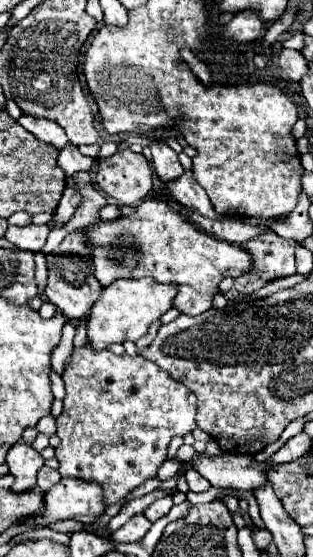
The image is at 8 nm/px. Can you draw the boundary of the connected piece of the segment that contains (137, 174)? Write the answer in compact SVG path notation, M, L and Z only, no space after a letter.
M121 150L97 162L97 186L125 206L137 206L151 192L151 180L153 176L143 154Z

